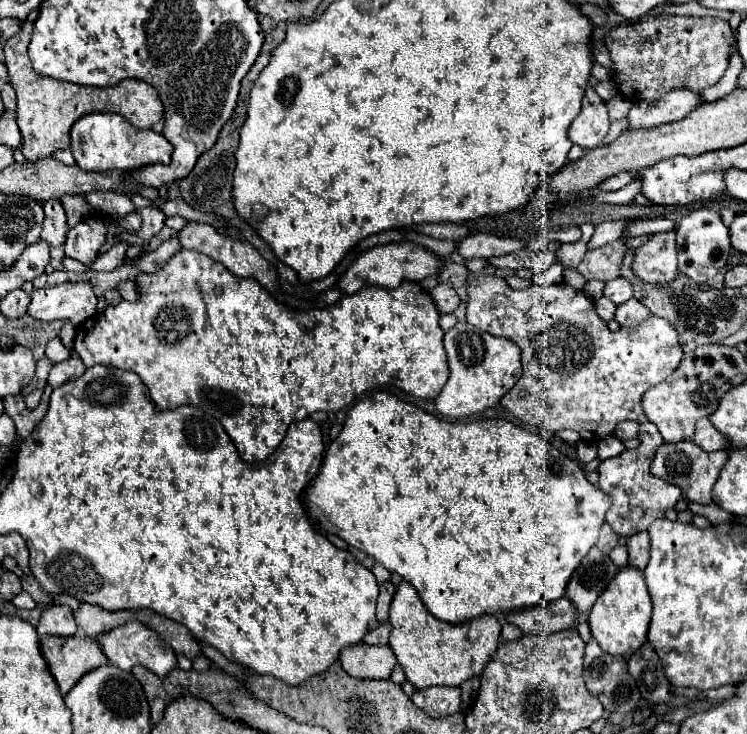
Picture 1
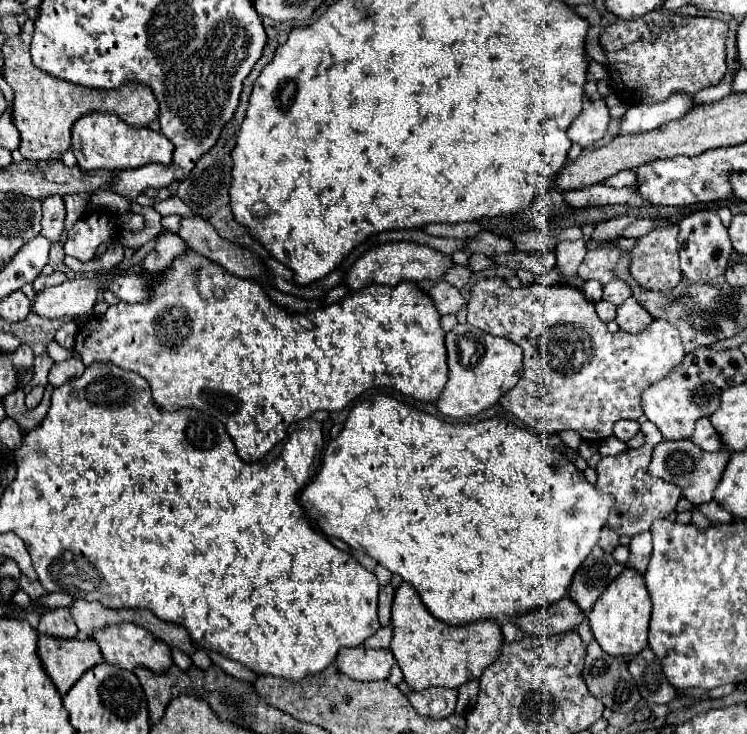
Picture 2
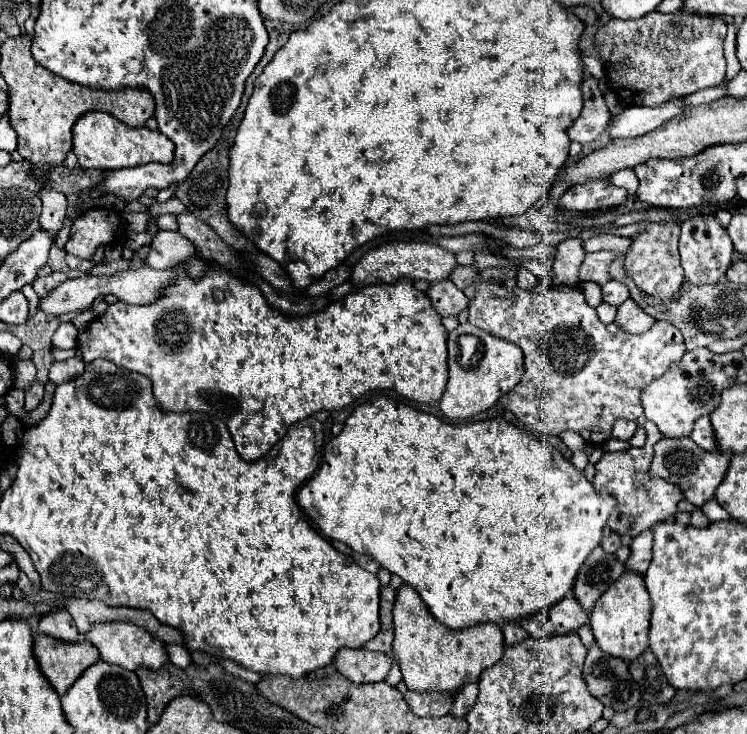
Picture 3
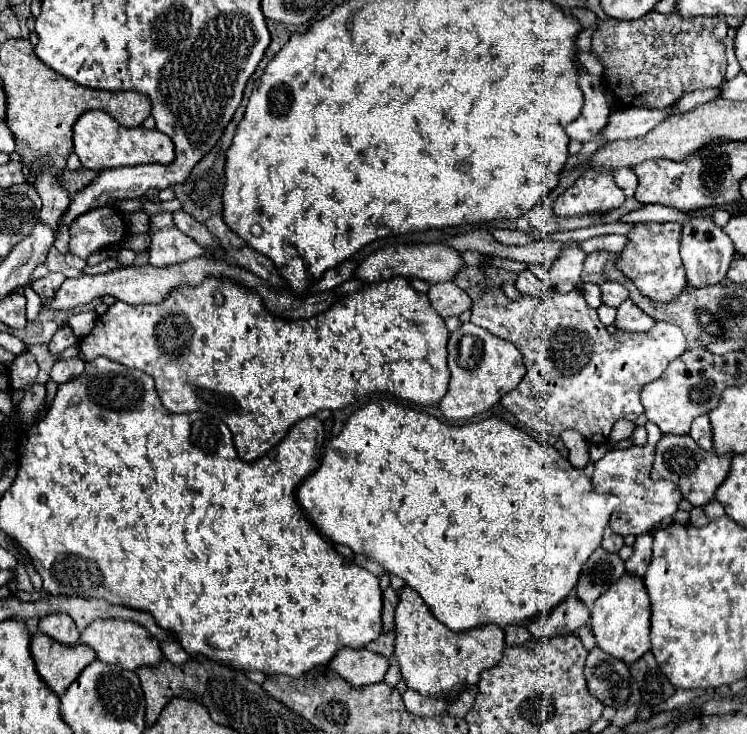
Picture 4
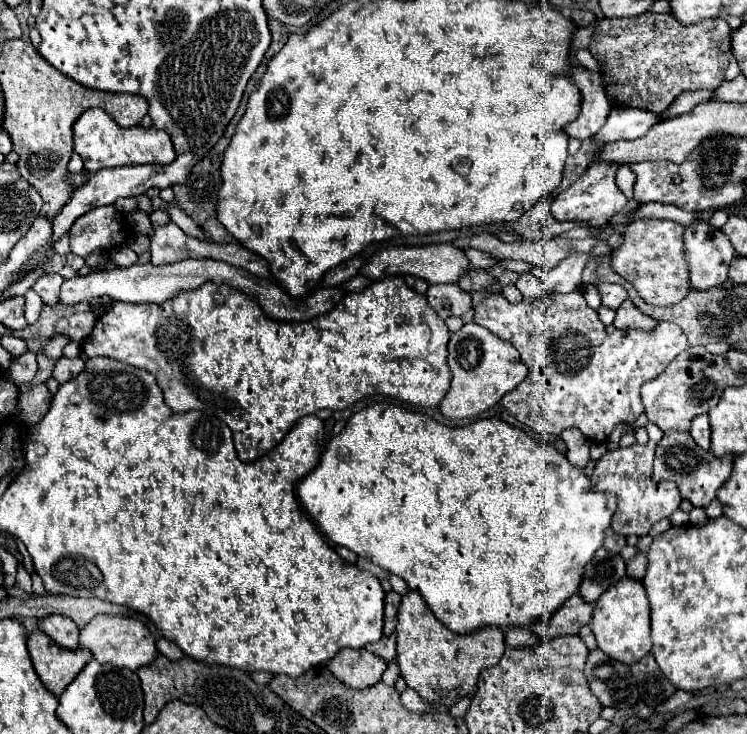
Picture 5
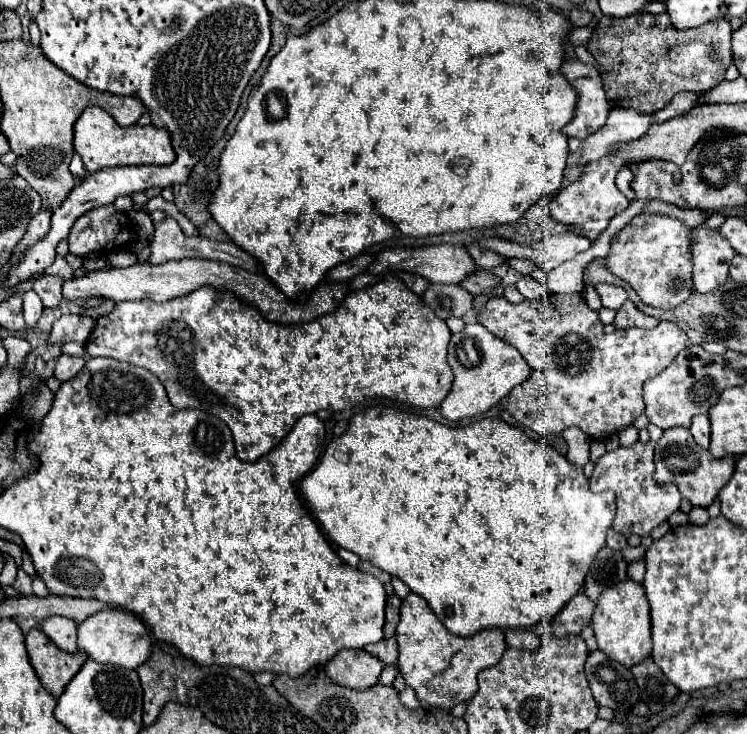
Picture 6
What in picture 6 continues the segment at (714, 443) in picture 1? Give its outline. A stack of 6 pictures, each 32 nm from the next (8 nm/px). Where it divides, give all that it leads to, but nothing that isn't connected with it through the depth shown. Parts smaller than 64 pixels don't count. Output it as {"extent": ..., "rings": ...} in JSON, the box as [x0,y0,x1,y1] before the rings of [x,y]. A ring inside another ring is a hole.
{"extent":[690,414,710,448],"rings":[[[700,414],[700,416],[692,418],[690,432],[692,432],[698,446],[702,446],[702,448],[710,446],[710,422],[708,422],[706,414]]]}

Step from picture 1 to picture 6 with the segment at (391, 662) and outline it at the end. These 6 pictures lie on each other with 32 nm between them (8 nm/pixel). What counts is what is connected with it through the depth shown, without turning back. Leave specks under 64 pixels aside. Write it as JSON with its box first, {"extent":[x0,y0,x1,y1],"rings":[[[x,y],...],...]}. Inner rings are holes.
{"extent":[324,650,384,690],"rings":[[[340,650],[324,668],[338,684],[364,690],[378,684],[384,664],[366,650]]]}

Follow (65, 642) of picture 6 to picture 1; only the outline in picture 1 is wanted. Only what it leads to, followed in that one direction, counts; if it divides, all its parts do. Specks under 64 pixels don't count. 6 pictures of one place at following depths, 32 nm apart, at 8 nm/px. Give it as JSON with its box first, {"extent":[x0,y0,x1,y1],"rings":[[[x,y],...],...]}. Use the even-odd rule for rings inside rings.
{"extent":[36,604,76,636],"rings":[[[50,604],[42,616],[40,624],[36,628],[38,636],[72,636],[76,632],[76,620],[70,606],[64,604]]]}

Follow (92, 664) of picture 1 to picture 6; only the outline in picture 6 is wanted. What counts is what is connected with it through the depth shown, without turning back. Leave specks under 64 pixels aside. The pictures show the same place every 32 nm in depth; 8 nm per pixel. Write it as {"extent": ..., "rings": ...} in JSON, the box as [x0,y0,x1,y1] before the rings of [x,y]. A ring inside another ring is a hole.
{"extent":[26,628,88,698],"rings":[[[32,628],[26,634],[26,650],[42,686],[54,698],[58,698],[64,692],[66,684],[78,674],[82,664],[88,660],[84,652],[70,654],[56,648],[48,640],[48,636],[38,628]]]}

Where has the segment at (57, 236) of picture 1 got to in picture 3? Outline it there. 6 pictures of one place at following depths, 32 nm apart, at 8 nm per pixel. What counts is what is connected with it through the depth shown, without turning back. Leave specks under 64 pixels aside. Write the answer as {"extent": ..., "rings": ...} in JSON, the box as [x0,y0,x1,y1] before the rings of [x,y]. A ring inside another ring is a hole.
{"extent":[40,190,66,240],"rings":[[[46,190],[40,194],[42,198],[42,216],[40,216],[40,226],[48,228],[48,232],[52,232],[52,238],[56,240],[58,232],[62,230],[64,218],[66,218],[66,196]]]}

